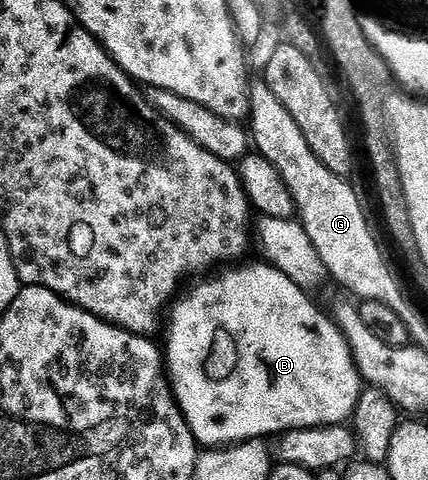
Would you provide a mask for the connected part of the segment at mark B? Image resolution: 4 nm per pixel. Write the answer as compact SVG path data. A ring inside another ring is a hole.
M269 263L263 265L249 265L246 269L239 269L219 281L201 286L190 297L185 298L173 311L173 326L169 329L169 353L167 349L167 376L173 386L173 396L177 399L177 406L181 408L193 437L201 447L219 447L254 439L269 439L272 433L284 435L292 429L315 429L325 426L342 425L350 420L355 407L361 398L363 382L361 373L353 361L353 351L341 326L332 316L329 317L321 309L313 306L308 292L294 283L283 271L274 268ZM233 333L233 349L237 358L233 361L233 370L229 373L229 336Z

